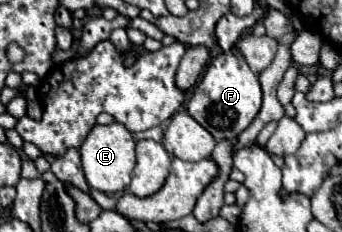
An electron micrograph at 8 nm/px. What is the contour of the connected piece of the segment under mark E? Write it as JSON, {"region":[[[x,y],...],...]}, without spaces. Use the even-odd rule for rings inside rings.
{"region":[[[121,123],[95,125],[89,131],[79,153],[81,153],[81,161],[83,161],[85,179],[93,189],[99,189],[107,195],[125,191],[125,187],[131,181],[131,171],[135,167],[135,141],[133,141],[131,131],[127,131]]]}

